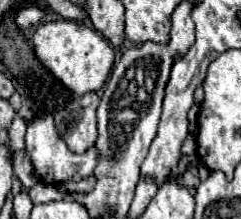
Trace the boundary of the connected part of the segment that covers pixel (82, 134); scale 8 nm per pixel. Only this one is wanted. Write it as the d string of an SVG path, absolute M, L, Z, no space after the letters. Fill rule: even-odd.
M85 93L75 97L63 111L55 115L55 125L61 137L65 137L69 149L83 153L97 141L97 93Z

